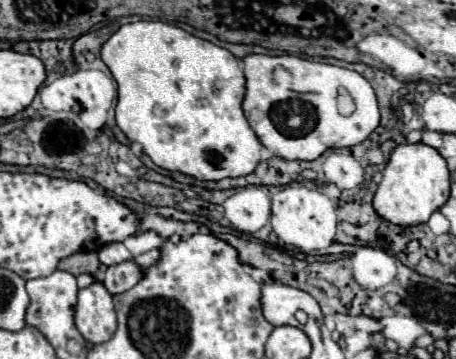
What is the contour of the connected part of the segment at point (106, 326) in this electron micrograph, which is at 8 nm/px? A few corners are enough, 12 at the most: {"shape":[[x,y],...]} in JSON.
{"shape":[[94,281],[78,291],[76,327],[90,343],[116,333],[108,289]]}

